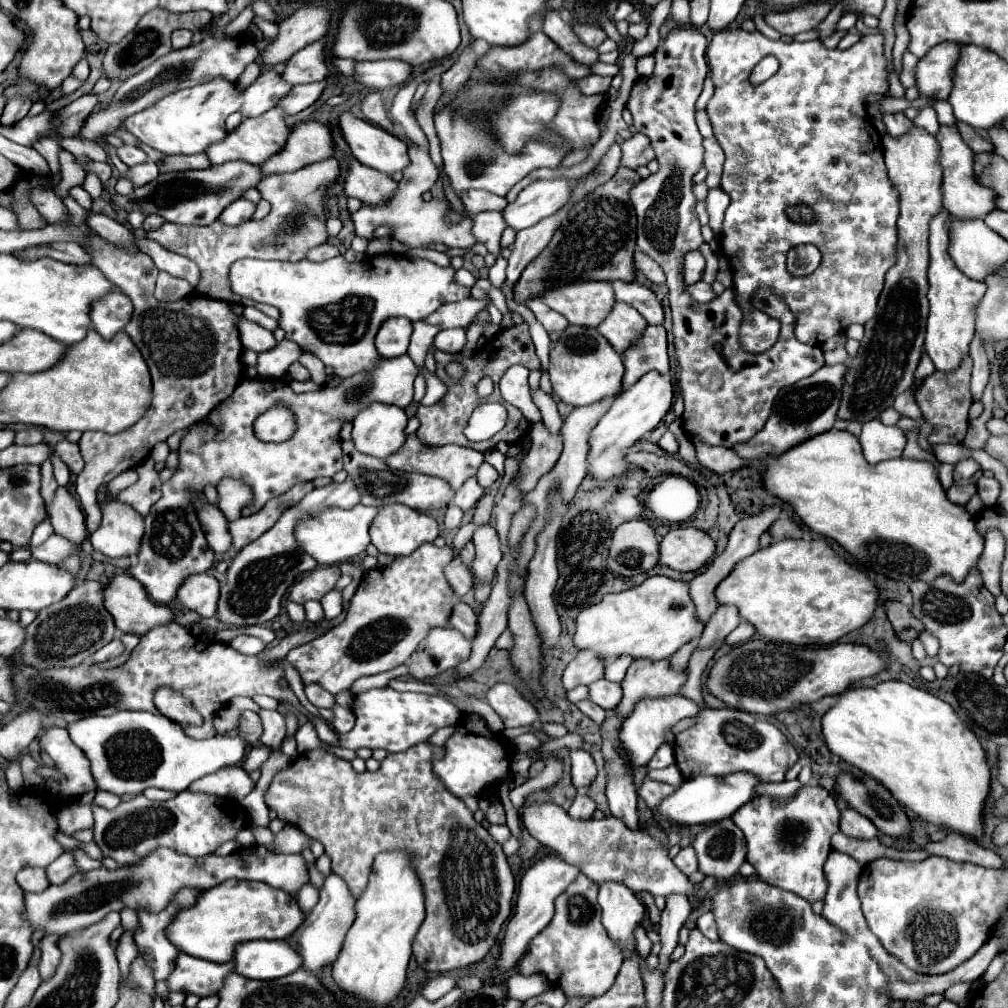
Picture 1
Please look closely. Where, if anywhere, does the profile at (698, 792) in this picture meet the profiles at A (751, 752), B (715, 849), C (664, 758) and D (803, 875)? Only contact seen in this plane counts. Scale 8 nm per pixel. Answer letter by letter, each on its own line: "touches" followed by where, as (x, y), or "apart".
A: touches (726, 774)
B: touches (721, 819)
C: apart
D: touches (741, 806)

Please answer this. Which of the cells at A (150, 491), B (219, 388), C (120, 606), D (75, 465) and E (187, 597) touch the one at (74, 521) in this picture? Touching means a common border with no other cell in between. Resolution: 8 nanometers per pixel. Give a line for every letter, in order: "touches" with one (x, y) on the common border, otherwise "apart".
A: apart
B: touches (84, 517)
C: apart
D: apart
E: apart

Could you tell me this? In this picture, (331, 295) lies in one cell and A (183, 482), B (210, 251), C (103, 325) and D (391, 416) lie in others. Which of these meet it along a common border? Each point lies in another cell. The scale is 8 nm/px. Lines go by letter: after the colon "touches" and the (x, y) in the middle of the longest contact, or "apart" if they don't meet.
A: touches (363, 369)
B: touches (252, 298)
C: apart
D: apart

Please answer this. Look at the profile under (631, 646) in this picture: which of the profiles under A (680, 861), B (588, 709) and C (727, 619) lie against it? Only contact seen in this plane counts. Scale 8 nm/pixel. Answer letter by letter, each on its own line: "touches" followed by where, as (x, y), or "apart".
A: apart
B: apart
C: touches (702, 632)

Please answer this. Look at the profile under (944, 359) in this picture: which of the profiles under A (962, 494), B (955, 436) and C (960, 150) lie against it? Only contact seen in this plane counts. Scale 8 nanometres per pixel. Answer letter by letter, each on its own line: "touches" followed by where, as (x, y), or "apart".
A: apart
B: touches (954, 368)
C: touches (947, 210)

